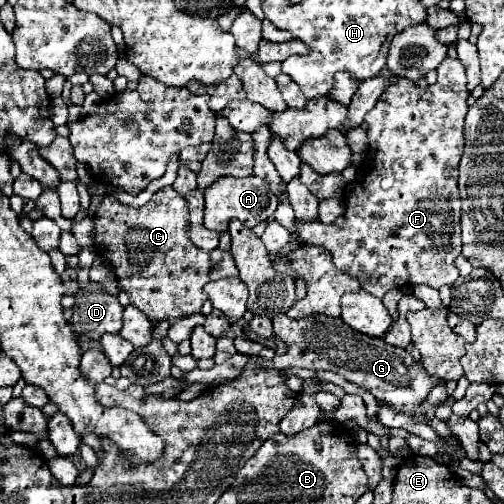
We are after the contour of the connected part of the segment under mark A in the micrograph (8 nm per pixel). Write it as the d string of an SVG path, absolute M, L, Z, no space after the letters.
M224 176L216 180L210 188L204 190L204 226L208 230L214 230L218 234L228 232L228 224L232 220L240 220L246 228L254 228L260 222L268 222L274 218L276 212L276 196L270 194L270 186L264 178L258 176L248 176L248 178L232 178Z

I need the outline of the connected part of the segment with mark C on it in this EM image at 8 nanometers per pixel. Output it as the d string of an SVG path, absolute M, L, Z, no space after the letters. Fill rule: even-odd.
M174 188L158 190L148 204L142 208L132 208L120 204L114 196L104 196L96 214L94 214L94 250L98 256L104 256L106 260L118 260L114 262L114 270L118 272L118 282L126 288L132 306L142 310L150 320L154 322L176 322L178 318L190 316L194 312L200 312L204 304L204 292L202 288L210 280L210 254L204 250L198 250L188 240L188 208L184 198L178 196ZM120 264L126 264L126 270L118 268Z

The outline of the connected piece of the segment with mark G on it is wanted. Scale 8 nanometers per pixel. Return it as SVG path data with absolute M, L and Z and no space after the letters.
M276 314L272 322L276 336L288 346L288 354L261 360L258 365L263 368L284 370L290 366L298 366L310 370L330 370L344 376L348 382L366 388L376 396L378 402L392 406L404 414L420 412L420 404L426 400L428 392L440 382L436 374L430 378L430 374L426 374L426 370L410 356L408 350L394 348L382 338L358 334L356 330L350 330L350 326L342 322L342 318L316 314L292 320L286 314Z

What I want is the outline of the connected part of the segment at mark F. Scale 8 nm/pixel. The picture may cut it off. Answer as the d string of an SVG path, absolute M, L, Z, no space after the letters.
M446 58L440 66L438 66L438 82L434 86L428 86L428 88L418 88L414 82L406 80L406 78L398 78L396 84L388 86L382 96L378 98L376 106L366 114L366 132L368 132L368 152L366 152L366 158L364 158L364 164L358 166L358 172L356 172L356 180L348 184L346 188L346 194L344 196L344 204L346 204L346 210L344 210L344 218L346 218L346 224L344 228L338 228L338 226L327 226L319 220L312 222L296 222L296 234L306 242L306 244L316 244L316 246L322 246L324 250L328 250L332 254L332 262L334 266L360 280L360 286L362 290L382 298L388 290L392 288L402 288L406 284L428 284L432 288L440 288L440 286L452 286L454 280L458 278L458 268L454 266L454 260L456 256L460 256L460 250L462 250L462 240L460 240L460 196L458 196L458 162L460 162L460 156L462 156L462 150L464 150L464 118L466 118L466 112L468 112L468 104L466 104L466 98L468 98L468 90L466 90L466 70L464 66L458 62L458 58Z

